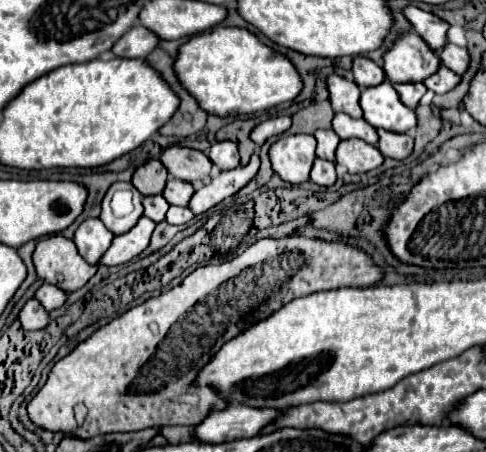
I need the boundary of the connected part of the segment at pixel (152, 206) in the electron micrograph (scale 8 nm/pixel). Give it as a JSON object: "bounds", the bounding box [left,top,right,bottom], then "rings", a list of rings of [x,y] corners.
{"bounds":[143,194,169,222],"rings":[[[161,194],[143,198],[143,206],[145,206],[145,216],[151,218],[153,222],[163,222],[165,214],[169,210],[169,204],[165,202],[165,198]]]}

